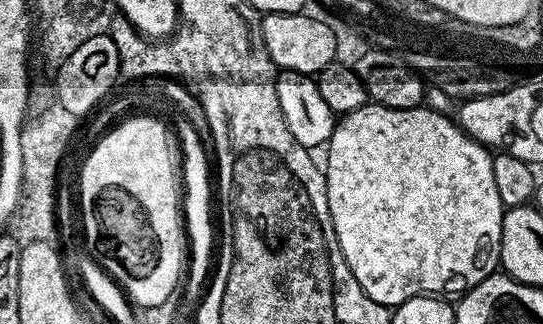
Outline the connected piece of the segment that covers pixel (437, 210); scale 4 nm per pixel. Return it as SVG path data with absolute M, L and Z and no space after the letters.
M366 102L359 110L344 113L334 123L333 136L329 139L327 151L329 151L329 165L326 163L323 171L327 186L327 202L331 210L337 241L343 250L343 258L351 274L355 274L359 286L372 300L386 306L396 306L413 296L422 294L445 294L441 292L464 294L498 271L501 259L501 227L505 208L499 198L499 189L495 186L493 156L484 144L480 144L478 140L472 140L461 129L456 119L450 118L444 112L436 112L424 106L388 108L382 104Z

